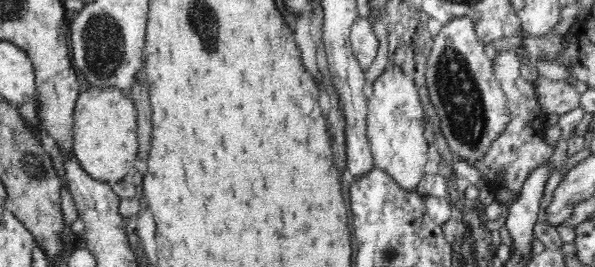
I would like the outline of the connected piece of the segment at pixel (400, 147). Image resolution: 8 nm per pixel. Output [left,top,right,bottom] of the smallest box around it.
[367,65,428,190]

